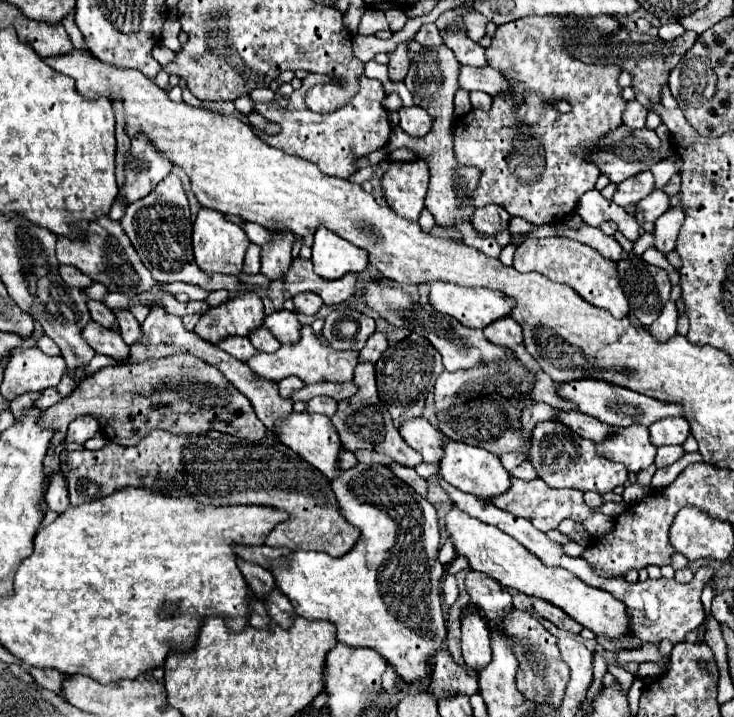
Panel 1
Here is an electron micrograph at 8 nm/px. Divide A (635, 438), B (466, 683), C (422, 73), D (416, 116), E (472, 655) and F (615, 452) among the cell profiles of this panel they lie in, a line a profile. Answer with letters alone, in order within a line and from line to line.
A F
B
C
D
E

